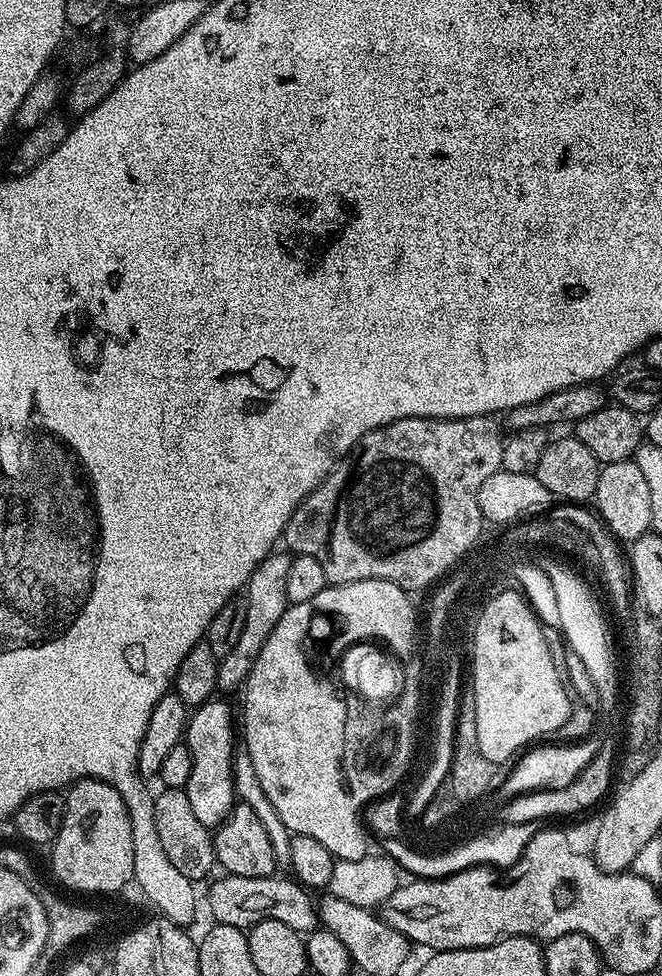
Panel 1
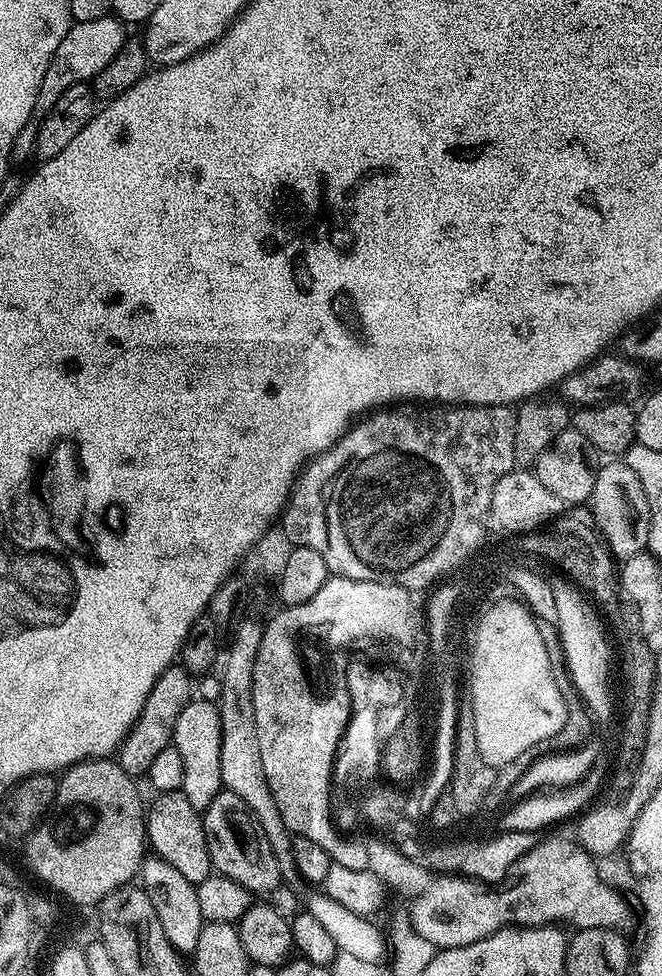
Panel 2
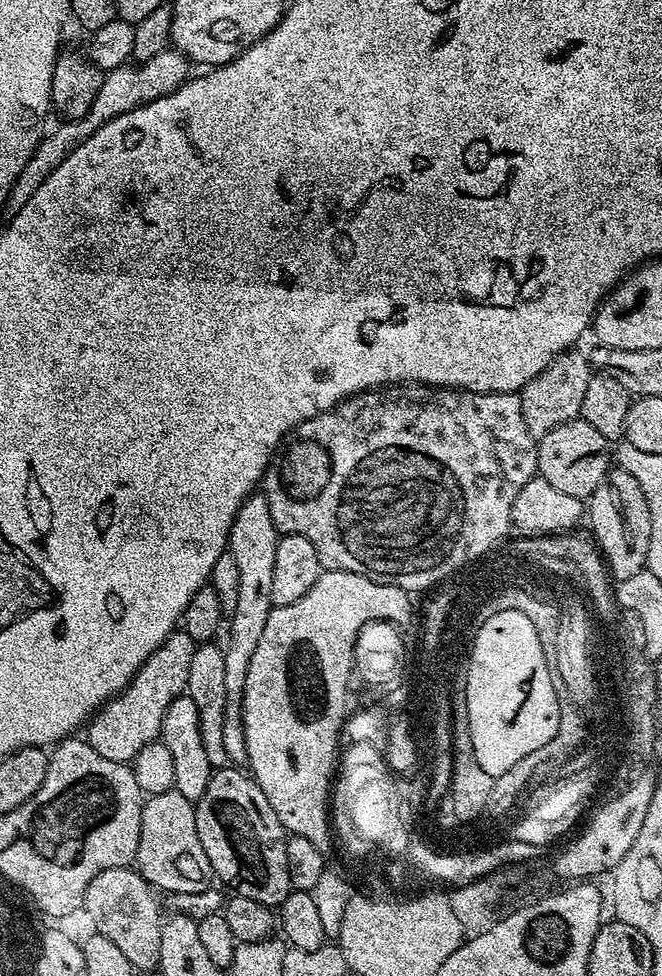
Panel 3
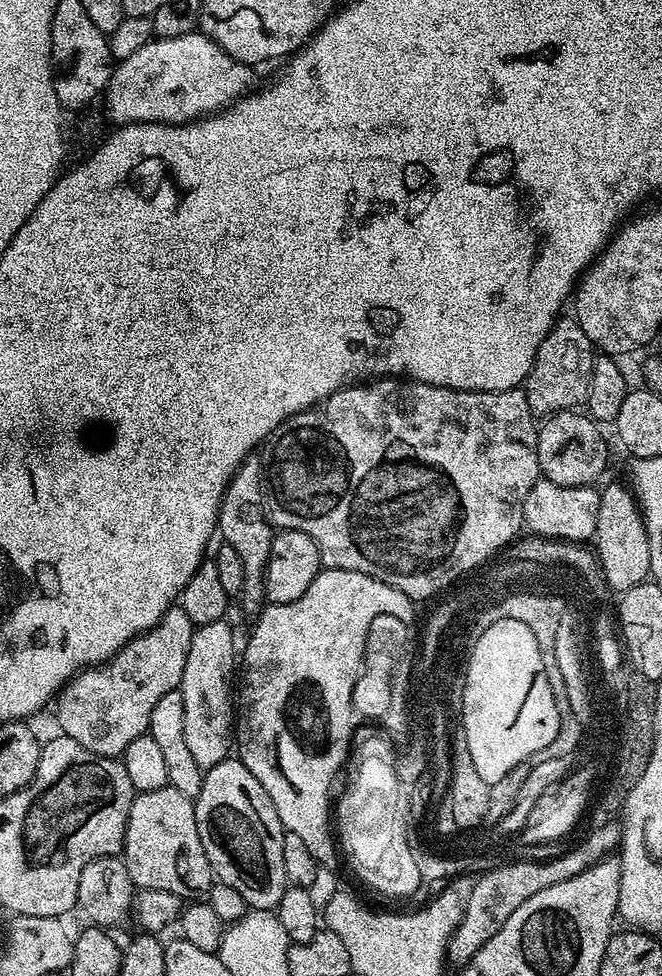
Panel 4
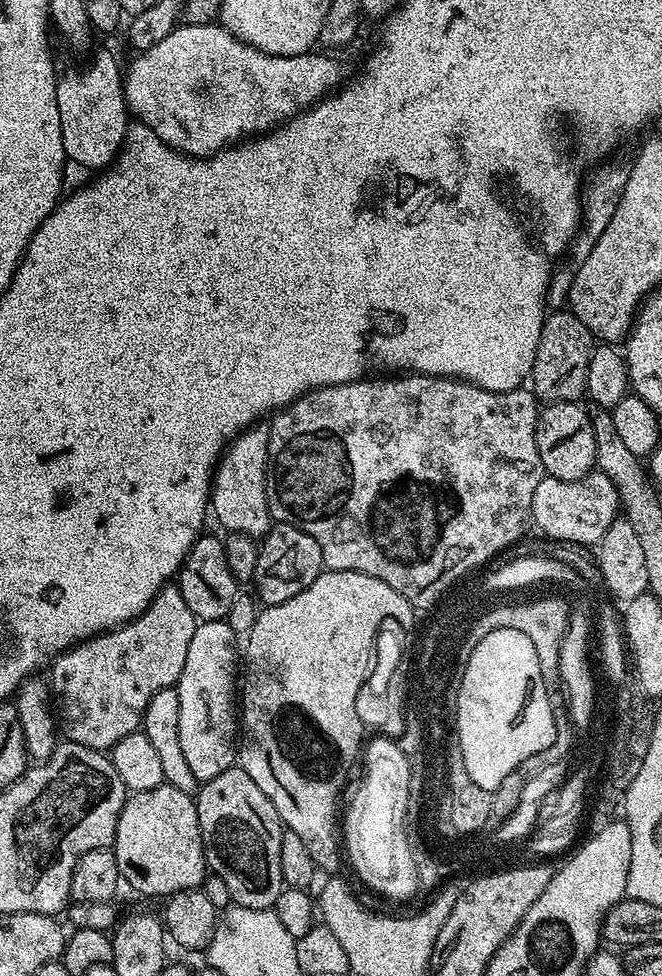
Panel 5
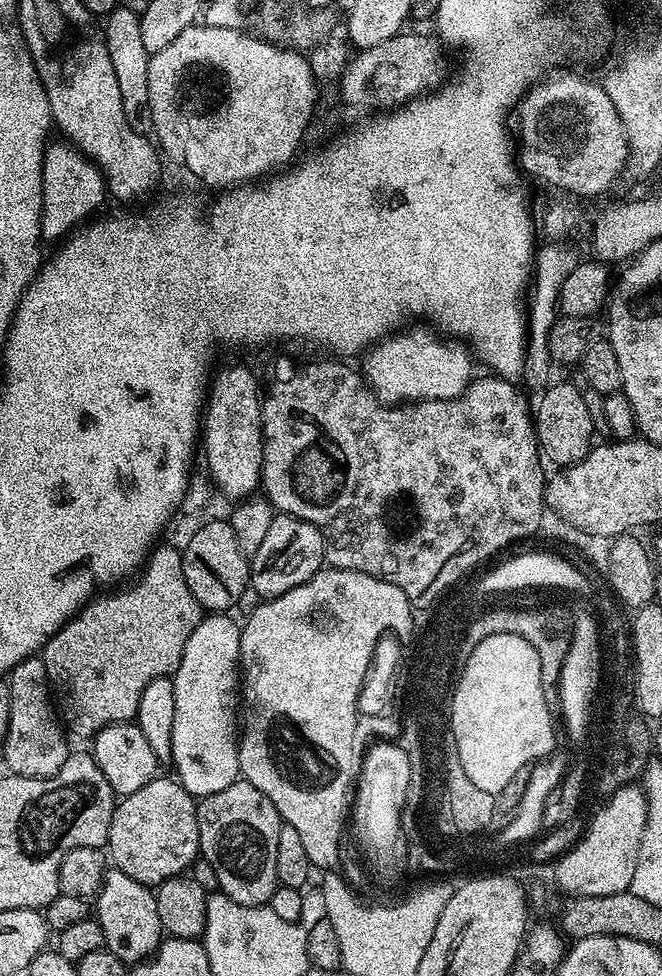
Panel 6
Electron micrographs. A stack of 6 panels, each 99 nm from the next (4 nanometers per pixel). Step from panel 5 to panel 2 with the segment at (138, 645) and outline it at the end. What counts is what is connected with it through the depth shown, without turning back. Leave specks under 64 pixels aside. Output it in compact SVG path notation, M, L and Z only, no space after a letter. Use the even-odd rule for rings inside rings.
M173 666L167 668L160 675L158 682L154 682L154 690L146 698L146 702L140 711L140 717L136 719L136 724L128 732L128 737L120 744L118 762L126 774L133 778L147 777L150 770L150 762L161 750L166 750L172 744L174 726L178 722L178 714L194 698L194 680L183 666Z

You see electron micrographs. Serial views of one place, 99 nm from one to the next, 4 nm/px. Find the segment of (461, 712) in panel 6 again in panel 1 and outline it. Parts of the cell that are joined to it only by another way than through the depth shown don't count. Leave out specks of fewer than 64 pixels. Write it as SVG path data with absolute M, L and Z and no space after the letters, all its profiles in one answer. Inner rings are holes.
M509 590L486 608L482 627L476 636L476 700L478 702L478 736L489 745L496 758L514 756L527 749L539 736L554 734L572 713L574 700L564 689L561 669L550 658L550 646L542 638L544 624L532 613L533 605L519 591Z

